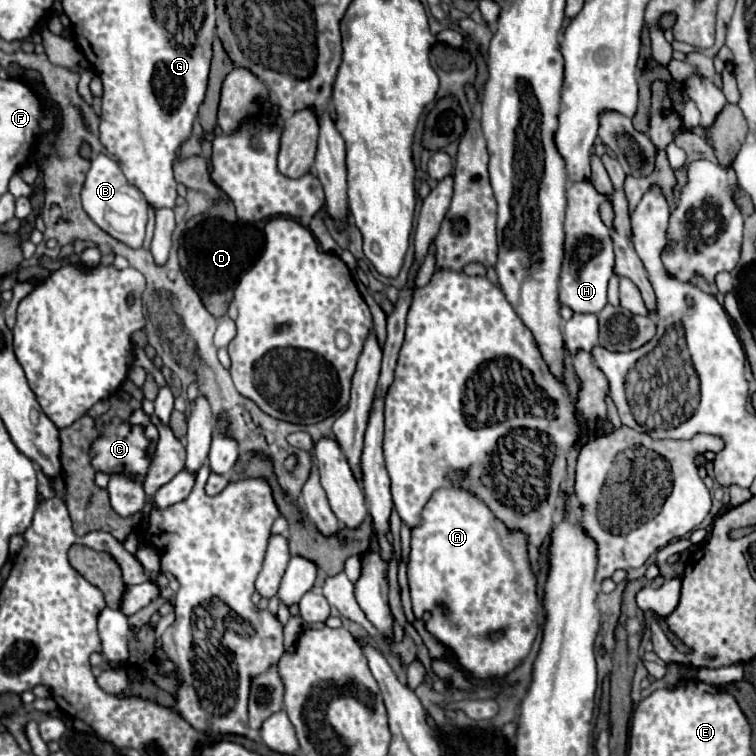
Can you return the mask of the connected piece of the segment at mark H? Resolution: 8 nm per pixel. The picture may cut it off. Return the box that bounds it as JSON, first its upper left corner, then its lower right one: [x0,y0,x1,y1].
[559,182,613,314]

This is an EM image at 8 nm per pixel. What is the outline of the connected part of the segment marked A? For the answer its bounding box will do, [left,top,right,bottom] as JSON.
[407,486,539,680]

